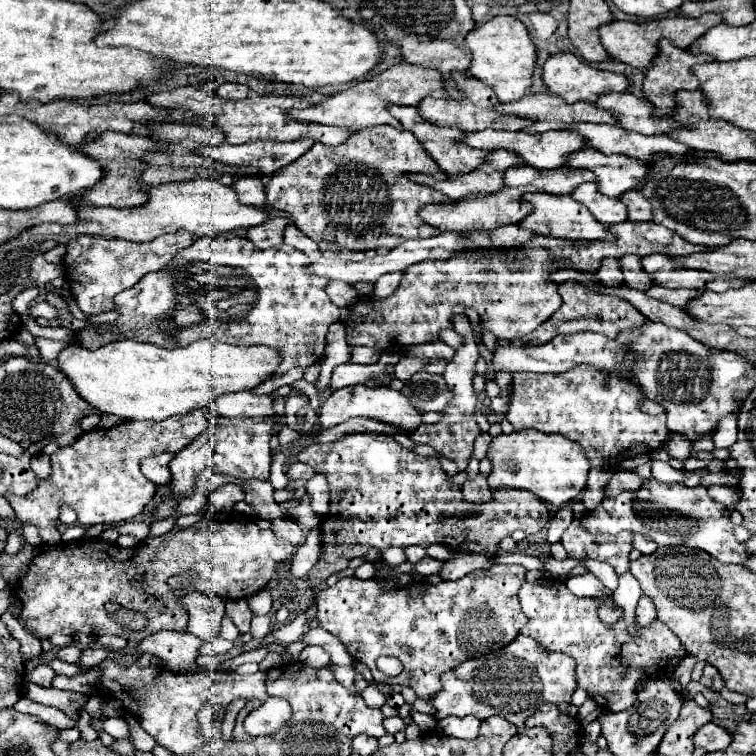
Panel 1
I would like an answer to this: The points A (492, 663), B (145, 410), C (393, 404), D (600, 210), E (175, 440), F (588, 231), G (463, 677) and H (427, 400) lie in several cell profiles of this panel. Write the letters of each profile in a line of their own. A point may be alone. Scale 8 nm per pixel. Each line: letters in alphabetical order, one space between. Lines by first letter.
A G
B
C
D
E
F
H

